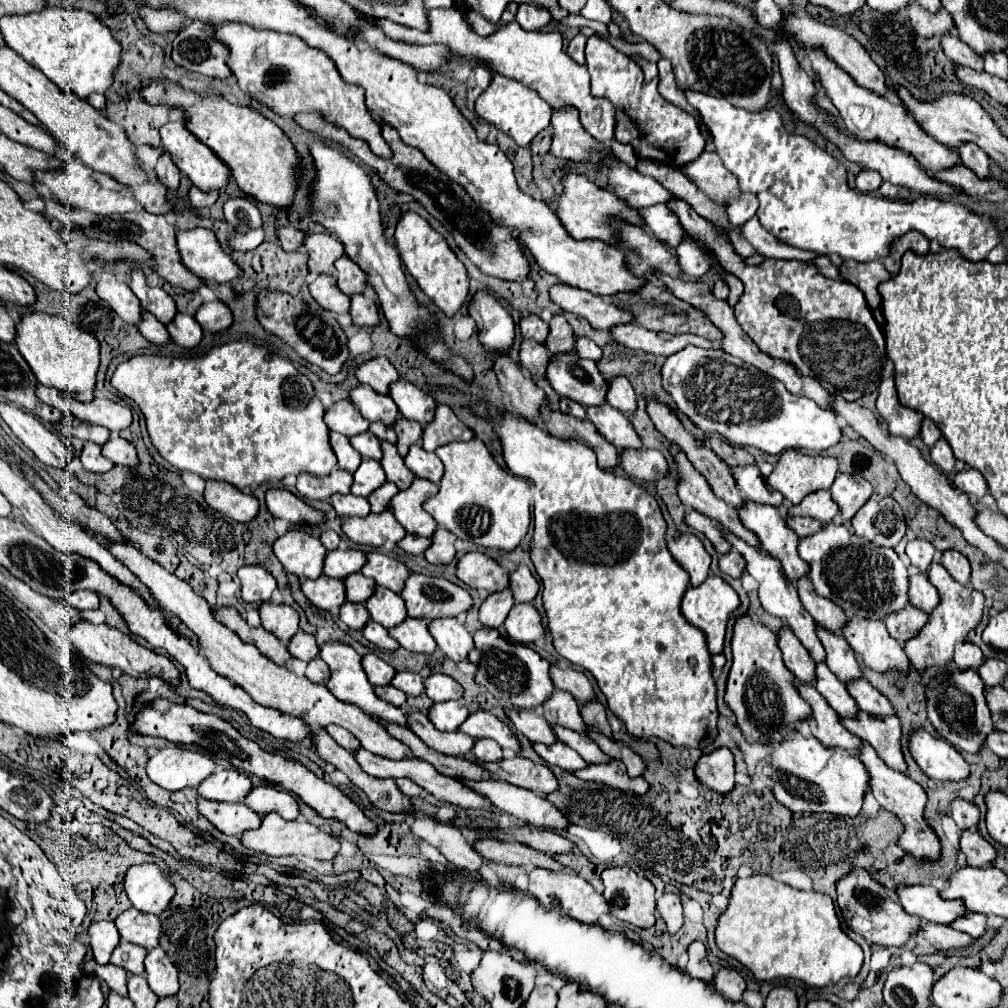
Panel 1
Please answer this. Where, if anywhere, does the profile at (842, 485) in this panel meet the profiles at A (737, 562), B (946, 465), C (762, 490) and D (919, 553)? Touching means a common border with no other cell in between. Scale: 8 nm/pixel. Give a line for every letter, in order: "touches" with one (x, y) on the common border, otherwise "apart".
A: apart
B: apart
C: apart
D: apart

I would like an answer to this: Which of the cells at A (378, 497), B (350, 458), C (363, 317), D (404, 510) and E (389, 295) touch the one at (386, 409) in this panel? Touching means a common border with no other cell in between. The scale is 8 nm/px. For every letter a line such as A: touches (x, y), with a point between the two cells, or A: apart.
A: apart
B: apart
C: apart
D: apart
E: apart

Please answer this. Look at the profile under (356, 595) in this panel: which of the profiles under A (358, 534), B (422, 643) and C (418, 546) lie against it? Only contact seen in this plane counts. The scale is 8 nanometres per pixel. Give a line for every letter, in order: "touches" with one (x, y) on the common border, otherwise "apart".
A: apart
B: apart
C: apart

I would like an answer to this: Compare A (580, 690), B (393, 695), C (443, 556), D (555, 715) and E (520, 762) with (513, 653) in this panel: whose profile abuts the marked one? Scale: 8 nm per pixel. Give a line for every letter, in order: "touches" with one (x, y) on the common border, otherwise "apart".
A: touches (551, 678)
B: apart
C: apart
D: touches (548, 697)
E: apart

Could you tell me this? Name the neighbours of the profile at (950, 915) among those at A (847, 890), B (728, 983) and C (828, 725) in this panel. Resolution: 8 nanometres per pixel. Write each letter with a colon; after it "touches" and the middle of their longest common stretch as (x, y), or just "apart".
A: touches (905, 910)
B: apart
C: apart

